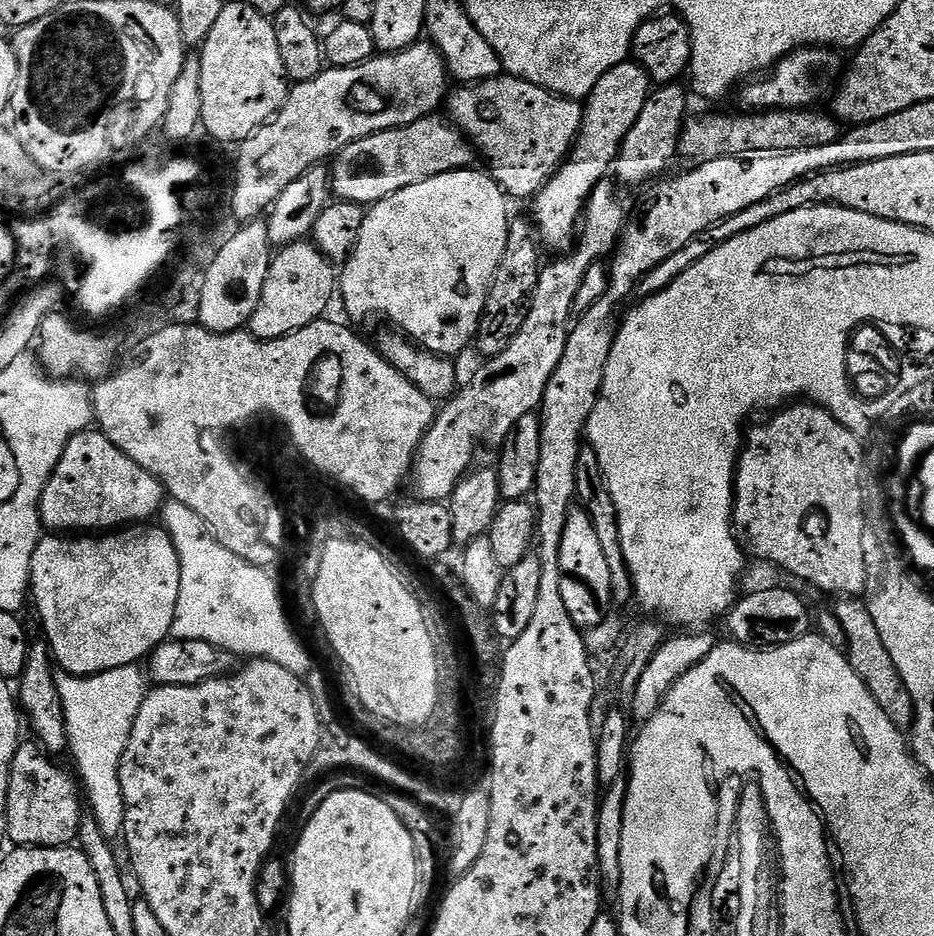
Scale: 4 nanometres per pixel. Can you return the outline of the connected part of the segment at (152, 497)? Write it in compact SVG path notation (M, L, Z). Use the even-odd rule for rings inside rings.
M85 430L78 432L70 438L70 442L66 446L66 450L62 454L62 458L58 462L58 466L54 470L54 474L46 482L46 486L42 490L42 498L40 499L40 520L45 529L51 530L56 534L88 534L93 530L120 530L125 526L140 526L148 520L151 516L155 517L160 509L164 507L166 493L164 485L160 483L158 478L154 478L154 474L150 474L146 470L142 470L142 466L138 466L138 462L131 460L126 454L122 454L122 450L118 450L118 446L114 446L114 442L110 442L110 438L106 438L103 432L99 430Z

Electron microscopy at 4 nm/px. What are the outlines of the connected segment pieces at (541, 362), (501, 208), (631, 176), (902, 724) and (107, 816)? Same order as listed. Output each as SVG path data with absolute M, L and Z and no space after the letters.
M603 180L592 189L573 250L541 269L526 320L518 334L514 334L514 342L502 354L485 359L472 381L437 411L436 421L422 438L412 461L410 476L413 481L416 479L415 495L419 499L447 501L473 467L476 447L483 440L507 440L518 418L539 409L550 376L558 370L562 350L566 350L575 298L586 272L596 261L615 251L627 225L628 213L613 185L613 181Z
M475 167L459 168L446 174L438 174L434 178L426 178L426 182L418 182L414 186L406 186L406 190L398 190L398 194L390 194L390 198L379 200L365 211L364 221L356 239L354 250L347 260L343 261L342 271L338 276L338 296L344 299L344 308L348 311L347 319L368 320L371 316L385 316L389 325L395 326L403 335L411 338L421 348L439 356L456 358L464 347L471 345L476 339L476 331L486 306L486 298L490 294L490 286L494 282L494 274L498 270L498 262L502 262L502 250L506 250L508 237L509 197L499 188L487 171L476 172Z
M679 83L665 84L648 93L648 101L646 106L642 106L642 114L638 114L638 122L630 126L630 134L626 134L620 143L620 153L616 155L614 176L616 172L615 179L620 184L644 184L652 179L655 181L665 175L663 172L667 170L668 163L677 159L680 130L689 115L688 96L680 87Z
M840 598L835 601L836 620L844 631L845 642L848 643L848 661L850 666L854 666L854 674L858 674L862 682L866 682L866 690L874 694L874 702L882 706L886 718L890 718L890 722L894 722L898 729L911 729L916 721L914 698L910 690L906 690L906 682L902 682L902 674L898 674L898 666L894 666L894 658L890 658L890 653L886 650L886 645L878 634L878 626L874 626L871 607L862 601L860 598Z
M134 664L93 676L60 674L56 677L68 735L67 751L72 752L72 760L76 763L75 771L87 807L88 804L92 807L89 808L90 815L98 822L102 834L110 838L124 831L126 806L120 785L120 763L130 738L130 730L134 726L134 718L138 718L138 706L142 706L144 701L144 680L146 684L145 673Z

